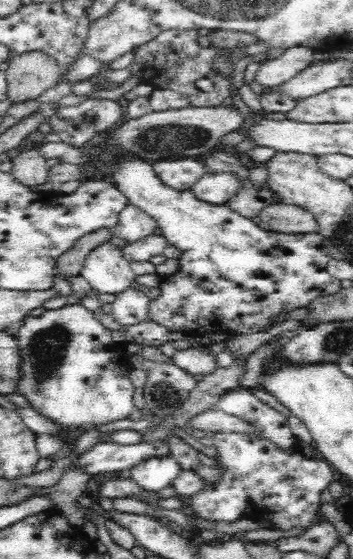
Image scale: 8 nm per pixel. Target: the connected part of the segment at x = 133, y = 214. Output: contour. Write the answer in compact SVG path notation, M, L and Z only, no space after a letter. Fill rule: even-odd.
M129 203L119 213L118 223L114 225L112 234L117 239L122 239L127 246L153 235L154 229L156 229L154 219Z

